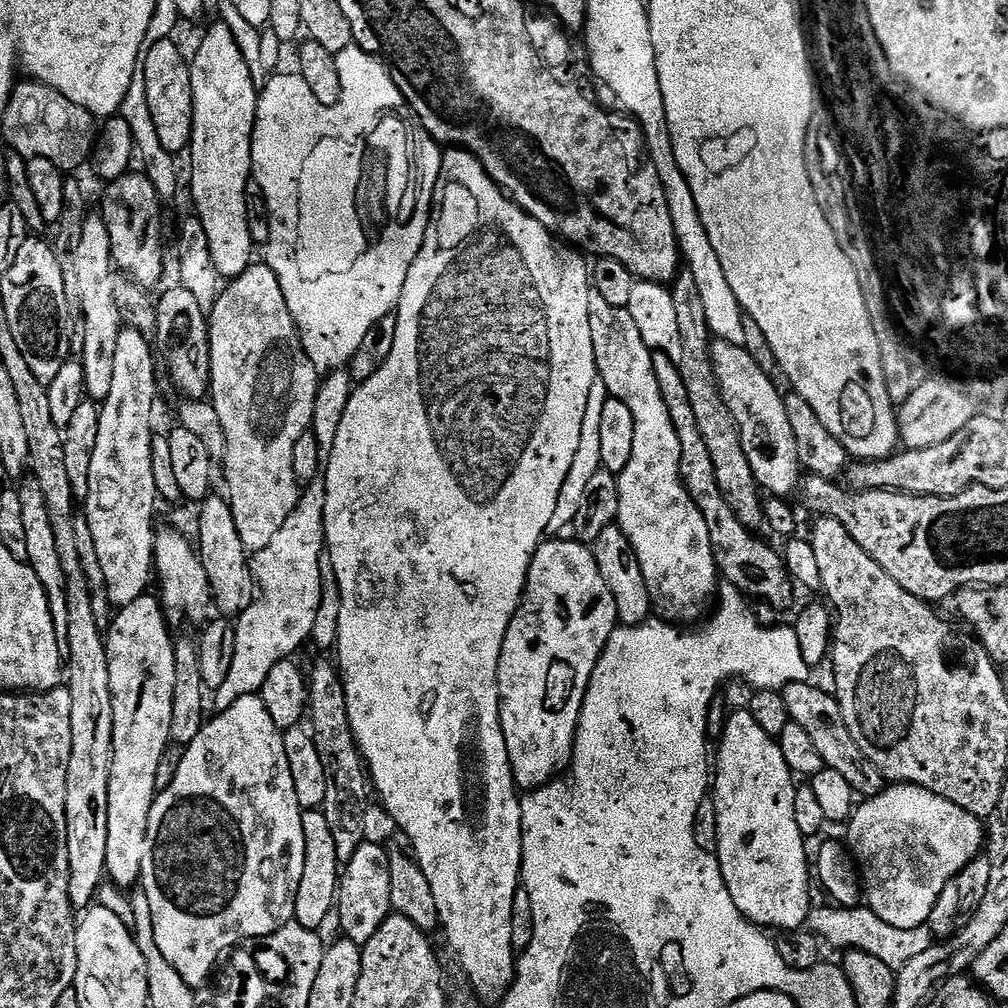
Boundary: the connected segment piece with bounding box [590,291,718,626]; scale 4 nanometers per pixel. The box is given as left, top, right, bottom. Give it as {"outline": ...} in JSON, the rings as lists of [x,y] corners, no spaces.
{"outline":[[[596,291],[590,294],[590,338],[594,338],[599,383],[606,386],[612,400],[621,400],[634,418],[634,450],[630,450],[630,462],[618,473],[617,521],[638,554],[655,615],[677,626],[695,625],[717,595],[718,569],[706,518],[680,477],[682,446],[670,410],[666,410],[666,398],[658,390],[653,351],[642,342],[628,309],[610,306]]]}

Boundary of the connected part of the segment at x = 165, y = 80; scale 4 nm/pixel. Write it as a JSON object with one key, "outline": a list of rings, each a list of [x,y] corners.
{"outline":[[[175,39],[156,42],[142,58],[146,102],[154,120],[155,131],[164,150],[176,153],[191,145],[194,130],[194,98],[190,86],[190,60],[180,53]]]}

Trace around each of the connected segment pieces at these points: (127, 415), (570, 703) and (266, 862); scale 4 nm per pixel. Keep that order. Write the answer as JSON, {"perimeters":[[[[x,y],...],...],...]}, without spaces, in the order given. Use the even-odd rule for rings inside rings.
{"perimeters":[[[[121,327],[118,334],[118,347],[114,354],[114,383],[110,385],[108,399],[103,401],[98,422],[98,442],[94,446],[94,458],[90,458],[90,486],[88,496],[82,501],[82,515],[88,519],[90,534],[94,534],[94,547],[98,550],[98,562],[102,562],[102,574],[108,583],[108,603],[117,609],[122,609],[130,602],[134,602],[139,596],[149,591],[148,579],[154,576],[154,527],[152,528],[152,515],[156,512],[158,497],[154,486],[154,470],[150,467],[150,450],[152,449],[152,407],[156,404],[156,360],[154,348],[146,338],[136,329]]],[[[564,538],[545,539],[533,554],[524,597],[506,630],[498,662],[502,734],[506,738],[512,777],[520,790],[540,788],[571,765],[578,718],[594,666],[618,627],[618,606],[614,606],[614,594],[610,594],[610,586],[606,586],[606,578],[598,570],[595,551],[575,538],[560,539]]],[[[243,696],[234,702],[225,712],[216,712],[205,723],[204,729],[184,748],[184,757],[178,766],[178,774],[174,774],[174,782],[166,786],[166,790],[158,793],[150,810],[150,826],[146,830],[146,854],[142,858],[139,887],[150,898],[150,914],[154,914],[154,942],[158,942],[158,950],[162,950],[162,958],[182,974],[182,982],[193,990],[208,980],[208,967],[219,958],[220,952],[227,953],[235,949],[243,940],[256,940],[259,936],[271,938],[279,928],[293,923],[296,911],[294,902],[298,894],[298,882],[302,882],[302,866],[306,866],[306,834],[302,834],[302,818],[304,812],[298,802],[298,794],[294,794],[294,778],[290,778],[290,762],[286,762],[286,746],[281,728],[274,726],[274,718],[270,718],[270,710],[262,702],[262,698]]]]}

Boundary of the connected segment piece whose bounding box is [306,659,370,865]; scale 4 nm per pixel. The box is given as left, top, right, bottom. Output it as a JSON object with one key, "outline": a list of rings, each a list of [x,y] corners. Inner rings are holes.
{"outline":[[[331,659],[329,660],[318,661],[313,666],[312,672],[310,668],[310,673],[307,675],[306,720],[310,725],[314,746],[318,746],[322,767],[326,769],[326,802],[322,811],[326,823],[330,826],[330,835],[334,837],[334,846],[338,850],[341,865],[346,865],[350,862],[350,858],[354,858],[358,846],[366,842],[364,823],[368,820],[370,777],[350,726],[350,714],[346,710],[346,690],[340,677],[339,667]]]}

